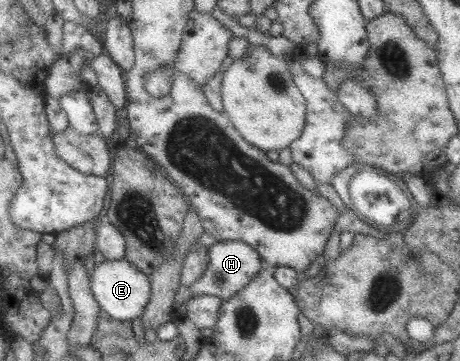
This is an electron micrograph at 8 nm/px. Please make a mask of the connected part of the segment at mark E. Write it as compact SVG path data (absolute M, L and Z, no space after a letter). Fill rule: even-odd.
M124 258L121 260L104 260L93 269L90 291L100 311L117 321L131 321L139 316L150 299L150 282L148 276L138 271Z

